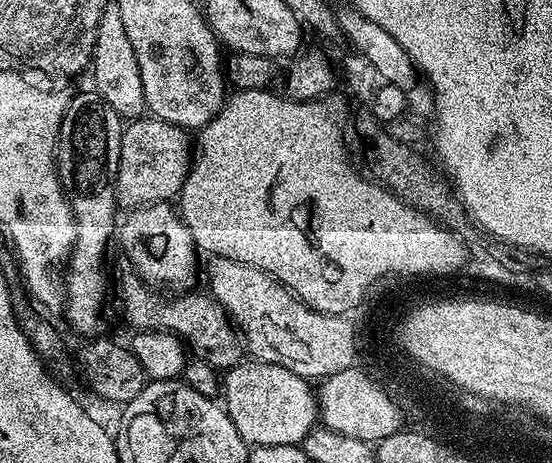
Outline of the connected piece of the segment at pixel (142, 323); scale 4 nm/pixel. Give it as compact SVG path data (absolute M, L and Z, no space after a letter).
M127 273L120 278L120 310L124 313L125 320L136 326L132 328L137 331L165 330L168 334L175 334L195 361L210 364L218 372L238 365L245 357L245 347L232 319L215 298L207 293L188 294L192 292L169 296L150 288L139 274Z

